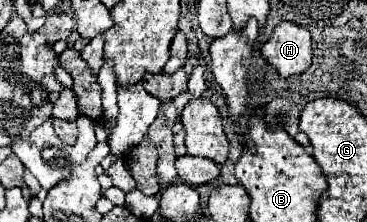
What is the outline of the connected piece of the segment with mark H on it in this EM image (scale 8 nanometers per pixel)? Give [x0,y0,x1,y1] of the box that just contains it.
[261,21,311,79]

